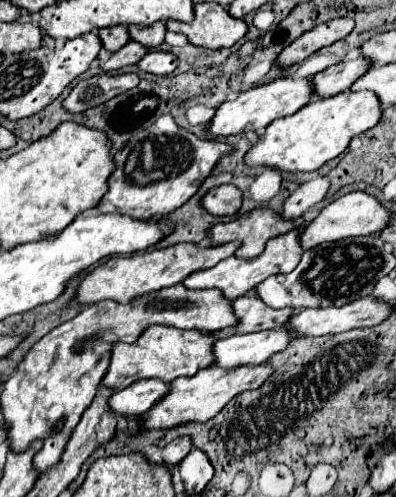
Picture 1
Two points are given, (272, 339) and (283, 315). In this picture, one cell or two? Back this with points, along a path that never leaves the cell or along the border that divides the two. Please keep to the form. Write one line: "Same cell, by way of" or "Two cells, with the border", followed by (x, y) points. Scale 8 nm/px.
Two cells, with the border (215, 340), (233, 337), (237, 334), (248, 334), (253, 332), (262, 332), (282, 328)

